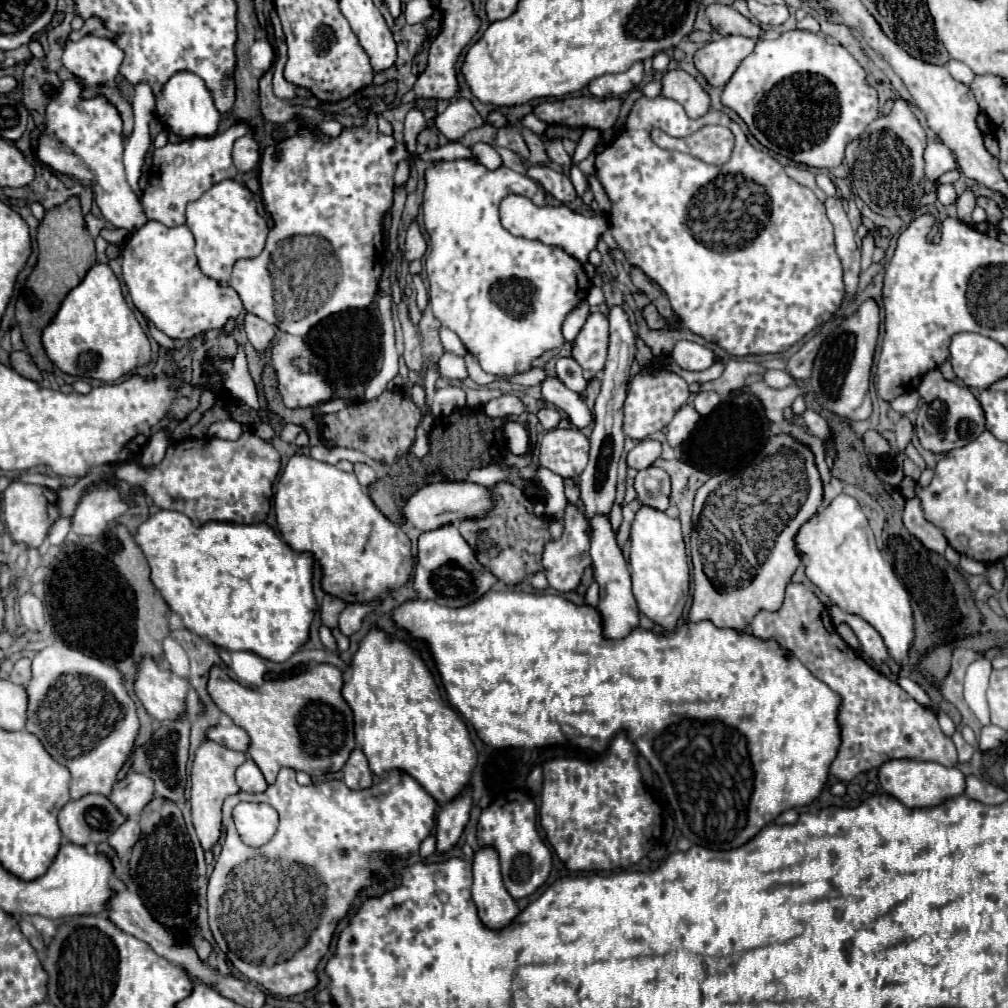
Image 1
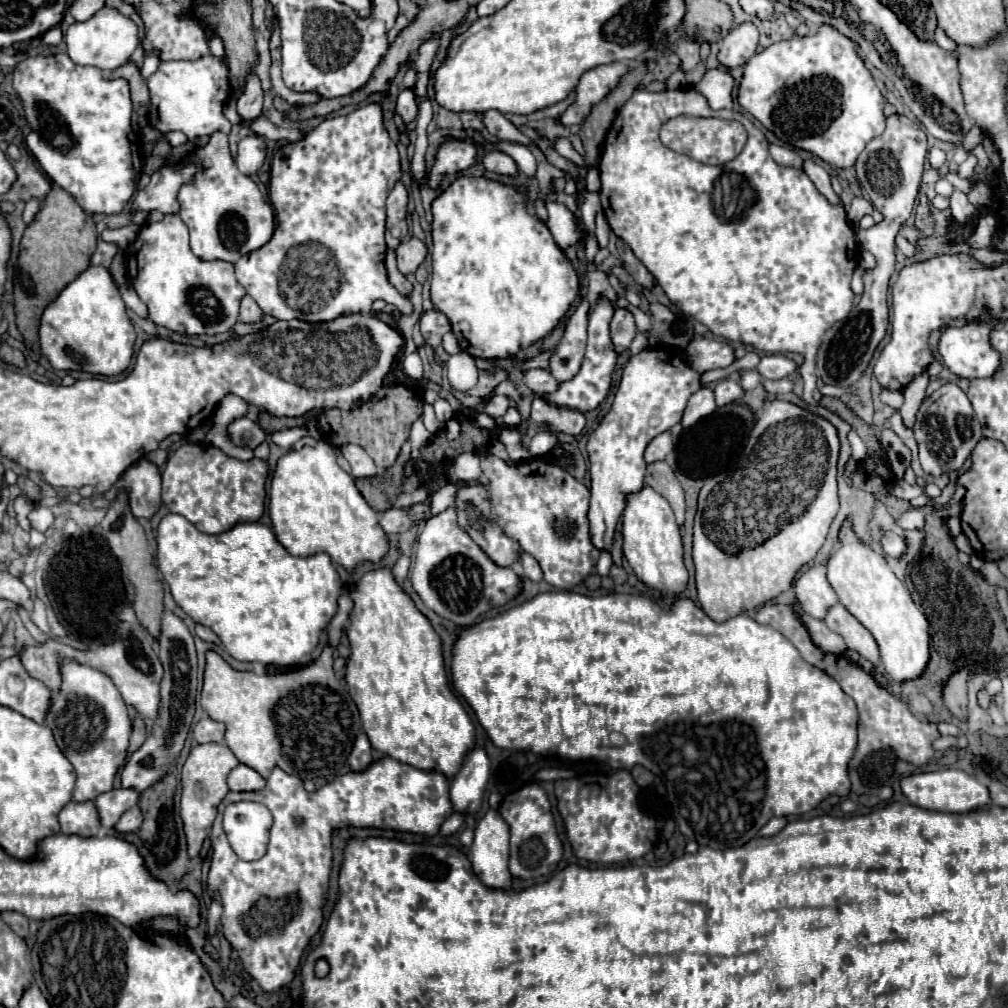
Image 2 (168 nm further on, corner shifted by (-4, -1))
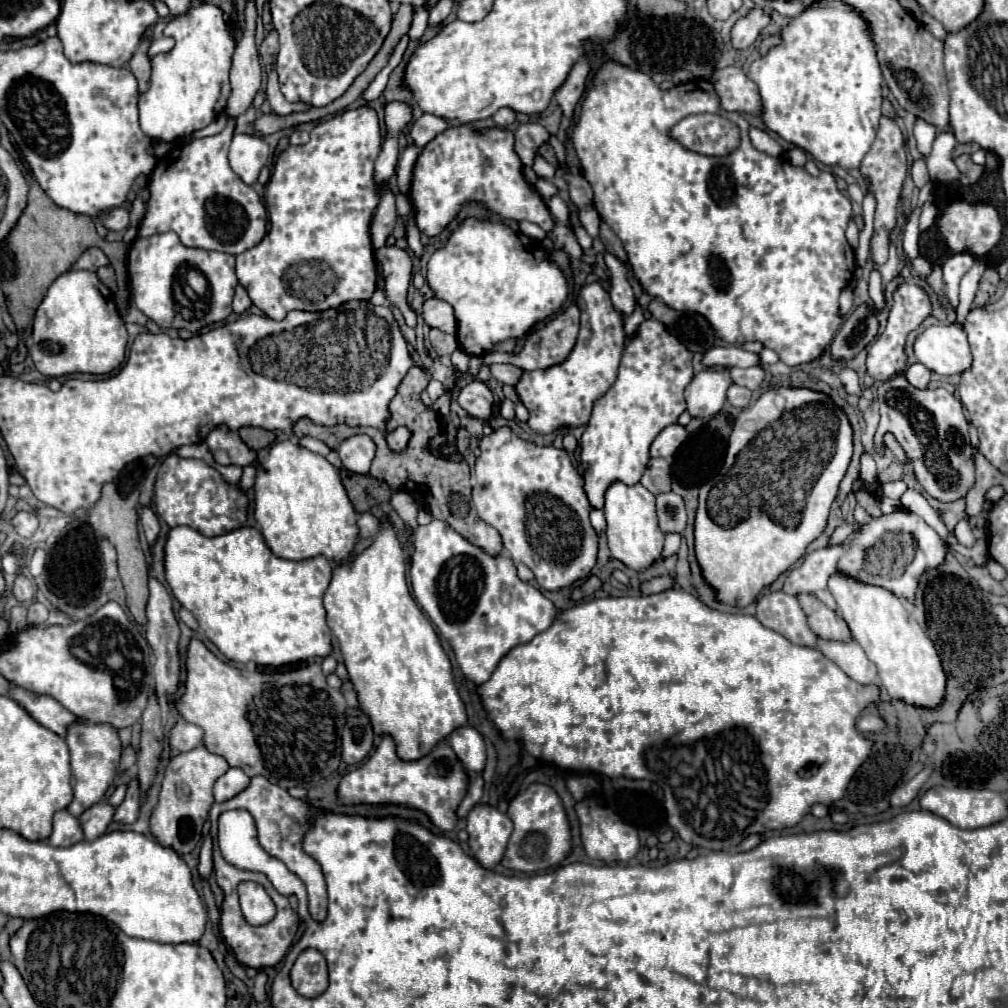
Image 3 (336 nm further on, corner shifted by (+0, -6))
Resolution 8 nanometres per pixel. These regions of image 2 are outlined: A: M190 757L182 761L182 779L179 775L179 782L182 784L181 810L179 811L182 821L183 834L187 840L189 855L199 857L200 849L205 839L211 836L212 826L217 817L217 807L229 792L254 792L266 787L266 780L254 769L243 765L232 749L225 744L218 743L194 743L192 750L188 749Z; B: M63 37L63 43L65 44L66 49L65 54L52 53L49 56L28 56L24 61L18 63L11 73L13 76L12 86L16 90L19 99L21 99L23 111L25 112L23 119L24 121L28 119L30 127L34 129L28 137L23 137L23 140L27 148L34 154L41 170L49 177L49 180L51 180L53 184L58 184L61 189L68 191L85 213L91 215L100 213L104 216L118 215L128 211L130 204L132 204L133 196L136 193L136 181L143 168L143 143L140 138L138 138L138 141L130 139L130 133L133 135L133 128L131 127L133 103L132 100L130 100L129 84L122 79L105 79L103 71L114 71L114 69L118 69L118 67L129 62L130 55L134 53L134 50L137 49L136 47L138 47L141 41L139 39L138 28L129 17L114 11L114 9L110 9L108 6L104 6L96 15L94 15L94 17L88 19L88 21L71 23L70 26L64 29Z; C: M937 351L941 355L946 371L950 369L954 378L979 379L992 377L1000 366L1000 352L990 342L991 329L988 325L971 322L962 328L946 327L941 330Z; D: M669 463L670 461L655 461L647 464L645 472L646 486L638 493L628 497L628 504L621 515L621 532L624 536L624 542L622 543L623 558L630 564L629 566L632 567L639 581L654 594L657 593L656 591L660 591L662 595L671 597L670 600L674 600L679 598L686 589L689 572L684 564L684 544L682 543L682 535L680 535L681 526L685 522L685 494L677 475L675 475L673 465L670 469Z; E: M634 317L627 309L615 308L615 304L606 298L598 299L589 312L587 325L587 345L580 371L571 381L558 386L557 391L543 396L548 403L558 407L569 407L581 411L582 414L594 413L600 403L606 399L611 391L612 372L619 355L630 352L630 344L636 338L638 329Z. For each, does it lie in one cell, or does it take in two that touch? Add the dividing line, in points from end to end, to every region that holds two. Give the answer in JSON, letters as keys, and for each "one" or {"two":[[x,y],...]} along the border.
{"A":{"two":[[241,764],[238,764],[227,775],[226,781],[230,791]]},"B":{"two":[[65,54],[76,64],[97,66],[103,70]]},"C":"one","D":{"two":[[646,485],[659,492],[667,500],[674,519],[680,526]]},"E":{"two":[[615,308],[609,322],[609,336],[614,351],[618,355]]}}

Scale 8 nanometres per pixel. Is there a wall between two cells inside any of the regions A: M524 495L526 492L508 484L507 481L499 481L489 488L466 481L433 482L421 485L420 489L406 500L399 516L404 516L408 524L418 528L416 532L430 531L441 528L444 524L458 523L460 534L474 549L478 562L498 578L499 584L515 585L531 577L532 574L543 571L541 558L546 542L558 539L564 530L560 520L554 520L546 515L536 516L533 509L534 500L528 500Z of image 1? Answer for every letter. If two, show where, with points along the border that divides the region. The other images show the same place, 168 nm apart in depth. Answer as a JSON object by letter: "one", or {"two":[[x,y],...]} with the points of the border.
{"A":{"two":[[489,488],[493,499],[493,506],[480,516],[466,517],[458,524]]}}

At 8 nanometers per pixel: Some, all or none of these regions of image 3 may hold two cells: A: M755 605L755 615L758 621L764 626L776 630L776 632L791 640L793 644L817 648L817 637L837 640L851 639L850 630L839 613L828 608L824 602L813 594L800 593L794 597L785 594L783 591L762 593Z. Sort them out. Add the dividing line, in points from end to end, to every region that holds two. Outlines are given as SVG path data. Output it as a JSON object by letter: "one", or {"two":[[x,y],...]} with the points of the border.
{"A":{"two":[[794,597],[797,599],[805,615],[807,626],[817,636]]}}

